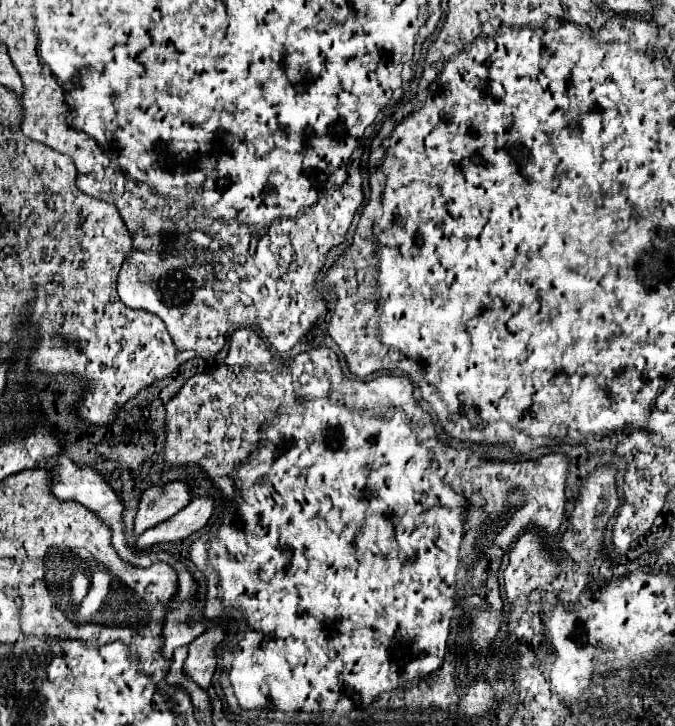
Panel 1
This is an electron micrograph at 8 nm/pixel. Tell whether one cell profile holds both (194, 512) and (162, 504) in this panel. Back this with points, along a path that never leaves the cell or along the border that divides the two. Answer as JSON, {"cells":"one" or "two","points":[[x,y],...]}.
{"cells":"two","points":[[137,537],[146,530],[171,518],[182,508],[185,508],[190,503],[192,495]]}

